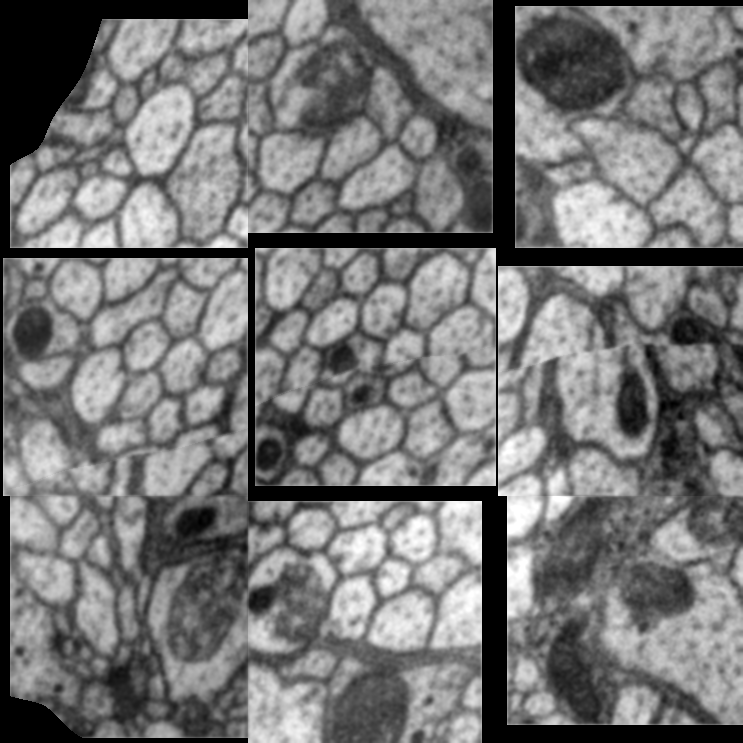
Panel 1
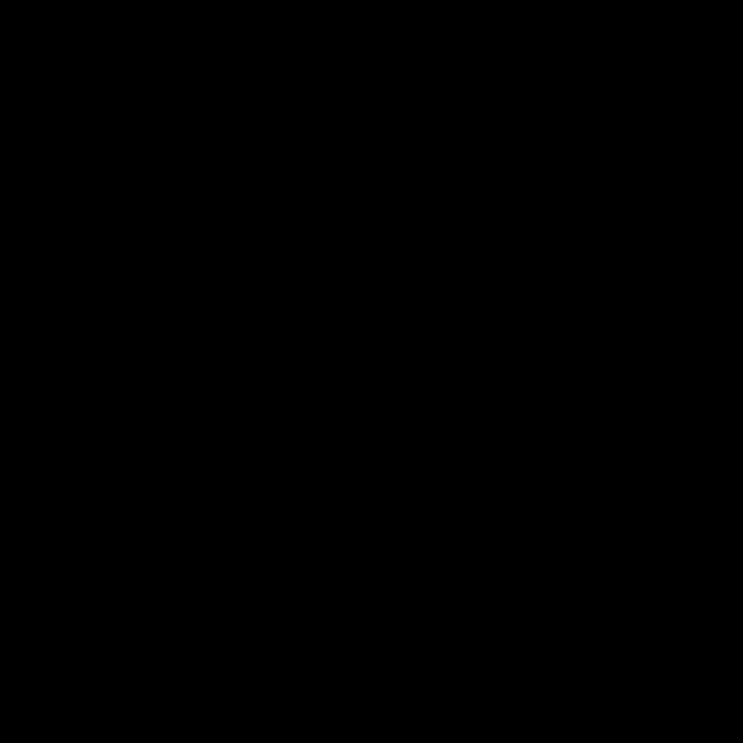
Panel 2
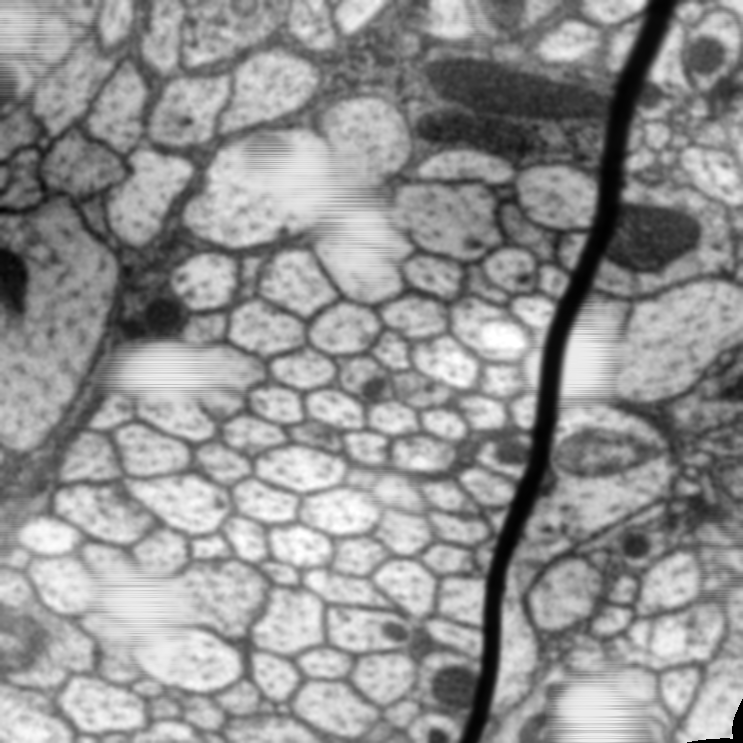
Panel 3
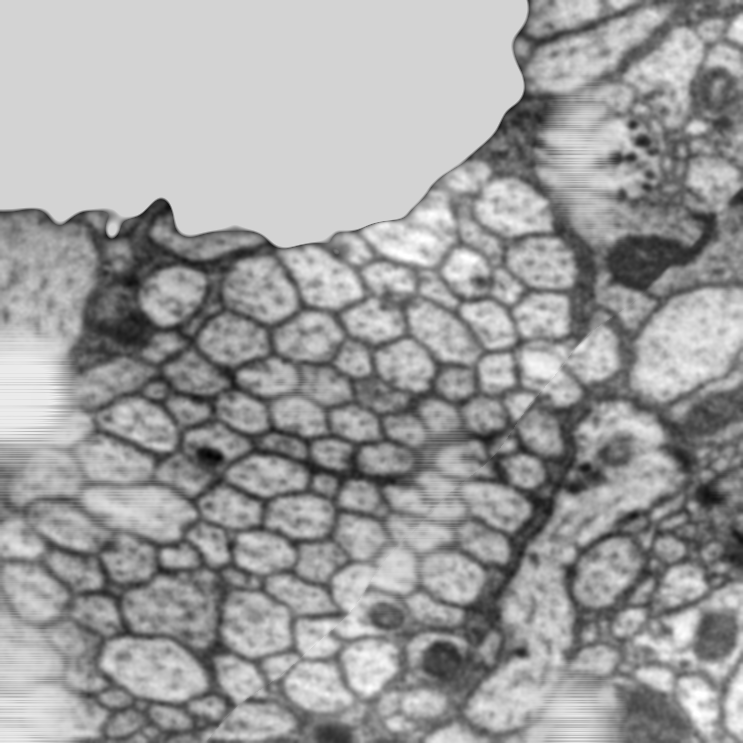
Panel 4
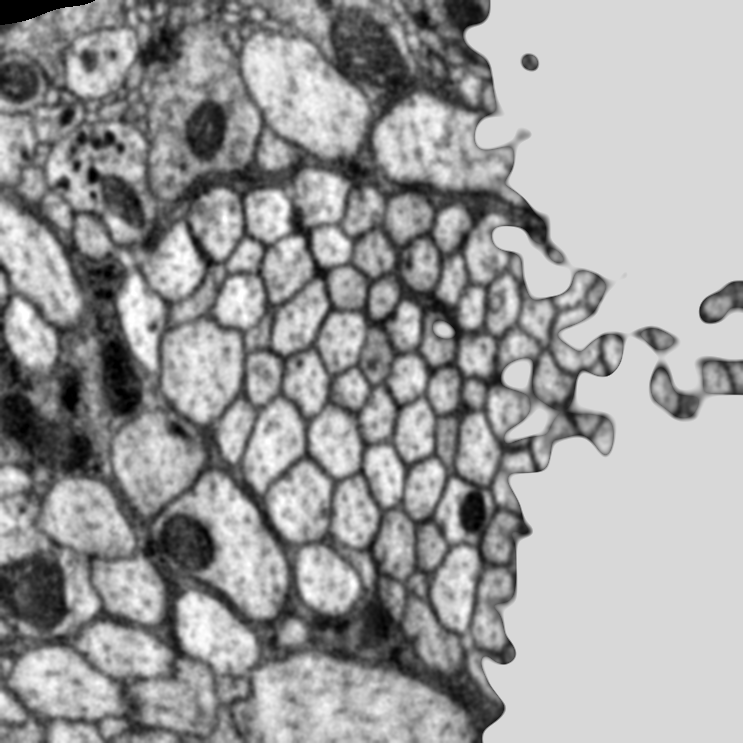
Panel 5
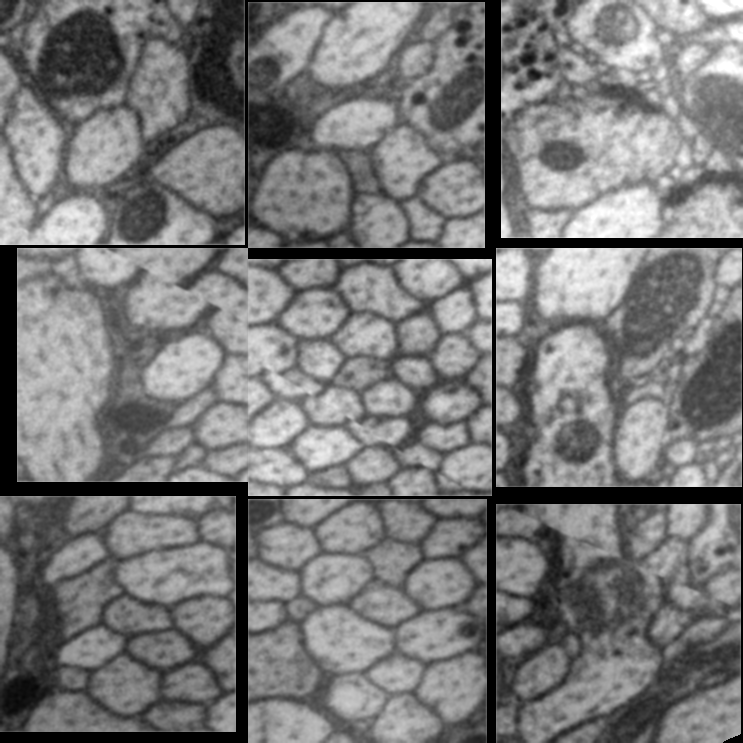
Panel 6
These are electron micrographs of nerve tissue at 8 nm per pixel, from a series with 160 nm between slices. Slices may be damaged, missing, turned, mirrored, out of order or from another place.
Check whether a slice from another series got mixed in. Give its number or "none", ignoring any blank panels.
none

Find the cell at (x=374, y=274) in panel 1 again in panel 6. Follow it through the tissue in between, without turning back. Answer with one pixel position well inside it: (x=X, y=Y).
(x=277, y=467)

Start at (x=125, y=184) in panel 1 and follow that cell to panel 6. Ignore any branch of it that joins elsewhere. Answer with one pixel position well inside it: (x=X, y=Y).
(x=353, y=697)

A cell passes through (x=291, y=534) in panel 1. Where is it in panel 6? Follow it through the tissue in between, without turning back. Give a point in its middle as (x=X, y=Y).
(x=454, y=313)

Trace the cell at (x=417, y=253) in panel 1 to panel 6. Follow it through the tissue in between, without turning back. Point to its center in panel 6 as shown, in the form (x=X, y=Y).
(x=223, y=425)

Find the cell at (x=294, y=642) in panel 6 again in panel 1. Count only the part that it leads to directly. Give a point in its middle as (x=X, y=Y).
(x=205, y=182)

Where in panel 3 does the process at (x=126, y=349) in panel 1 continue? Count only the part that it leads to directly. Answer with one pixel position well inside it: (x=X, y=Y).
(x=411, y=588)

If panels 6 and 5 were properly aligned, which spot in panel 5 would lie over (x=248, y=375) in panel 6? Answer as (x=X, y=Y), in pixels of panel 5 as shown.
(x=331, y=505)

